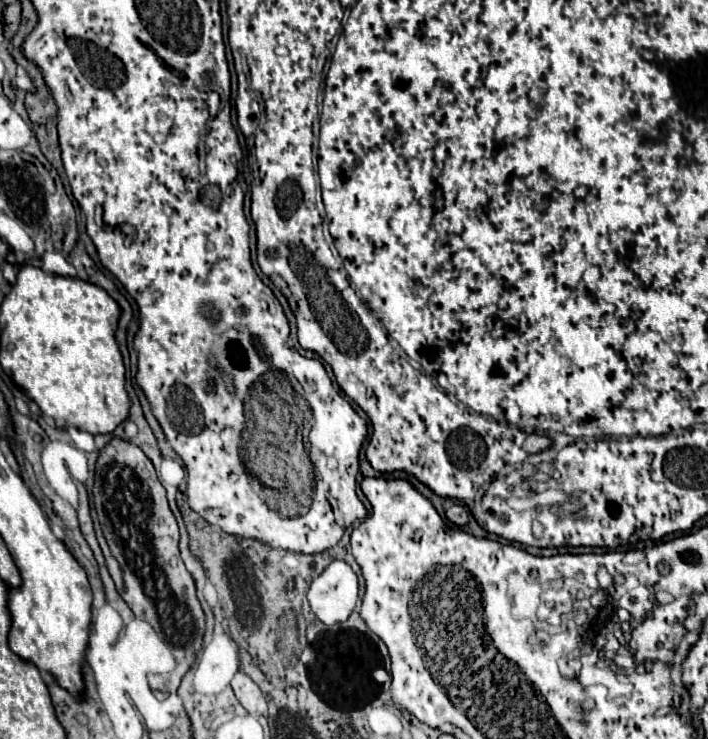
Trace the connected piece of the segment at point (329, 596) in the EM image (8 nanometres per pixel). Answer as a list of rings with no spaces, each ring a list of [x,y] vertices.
[[[333,561],[311,581],[307,601],[315,617],[325,625],[347,621],[357,603],[359,583],[355,571],[345,561]]]

